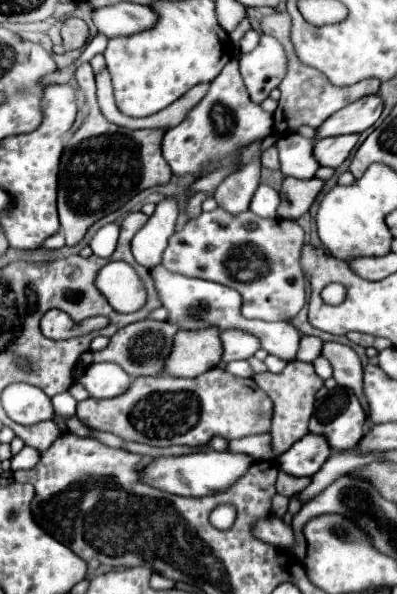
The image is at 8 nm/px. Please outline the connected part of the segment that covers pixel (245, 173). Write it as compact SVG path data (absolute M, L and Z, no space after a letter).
M262 139L248 143L242 151L242 169L238 169L234 175L228 175L214 191L214 199L222 209L242 213L250 207L250 201L260 185L260 149Z

